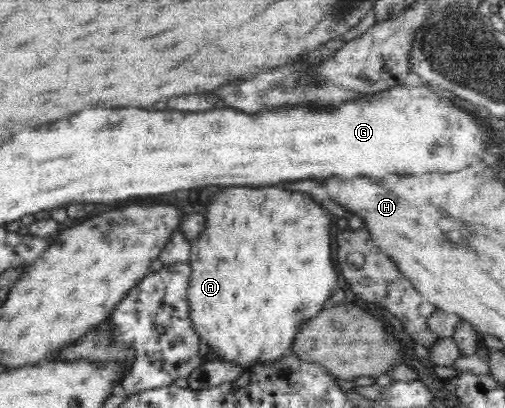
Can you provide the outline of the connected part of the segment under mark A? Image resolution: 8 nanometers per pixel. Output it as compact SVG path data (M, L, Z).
M277 186L223 188L215 193L207 206L205 230L199 236L205 240L190 241L191 252L187 260L192 268L188 286L191 304L189 317L191 327L195 327L195 334L209 344L211 352L223 358L221 361L235 363L235 366L251 366L265 360L275 362L275 358L284 358L283 354L291 348L301 324L317 315L323 308L323 302L331 296L331 290L337 288L339 276L331 264L329 232L331 222L327 210L323 210L307 194L289 192Z

